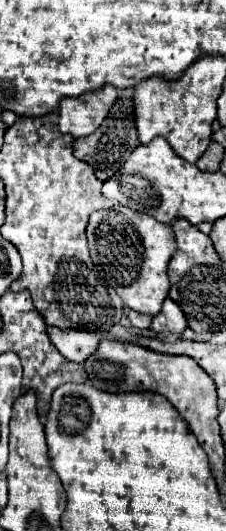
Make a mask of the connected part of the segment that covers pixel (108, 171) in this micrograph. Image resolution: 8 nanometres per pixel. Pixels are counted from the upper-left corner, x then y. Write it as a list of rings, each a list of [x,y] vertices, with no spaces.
[[[126,97],[126,99],[118,99],[114,103],[110,115],[104,119],[104,123],[92,135],[74,141],[74,155],[80,161],[86,161],[94,169],[94,175],[98,175],[100,181],[108,181],[116,171],[120,171],[120,167],[124,165],[128,155],[136,149],[136,145],[138,145],[138,139],[136,139],[132,99]]]

